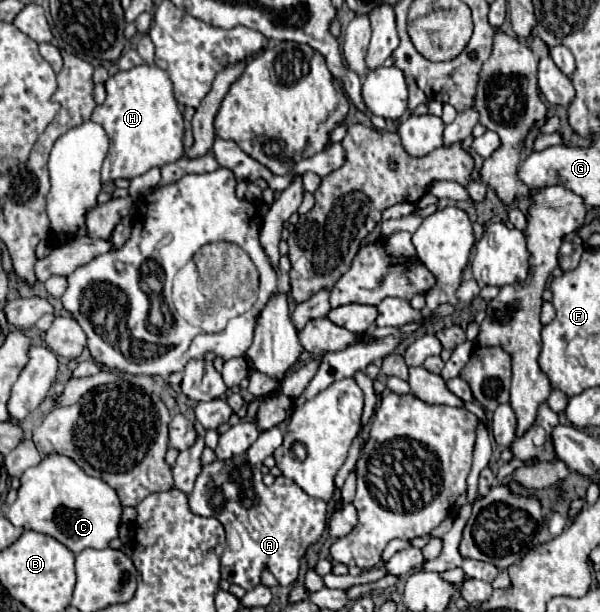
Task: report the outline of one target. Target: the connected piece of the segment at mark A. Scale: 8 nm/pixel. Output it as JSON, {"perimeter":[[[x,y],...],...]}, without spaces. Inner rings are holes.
{"perimeter":[[[287,420],[279,422],[277,426],[269,430],[263,430],[259,438],[253,442],[253,446],[247,452],[235,456],[231,464],[229,460],[223,460],[223,462],[215,460],[213,464],[203,466],[201,474],[195,480],[195,488],[189,494],[191,512],[199,516],[217,518],[227,532],[227,546],[221,556],[221,578],[227,580],[229,584],[239,584],[245,590],[253,590],[255,586],[259,586],[259,576],[263,568],[269,568],[281,586],[291,586],[299,574],[299,560],[307,554],[309,546],[321,538],[323,530],[327,528],[327,504],[323,500],[307,496],[293,482],[275,482],[273,486],[263,484],[263,474],[261,474],[263,460],[271,456],[275,448],[281,446],[285,424]]]}

